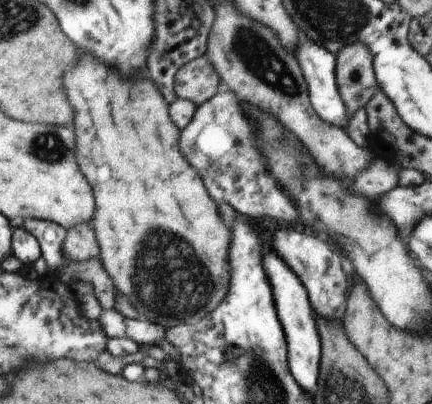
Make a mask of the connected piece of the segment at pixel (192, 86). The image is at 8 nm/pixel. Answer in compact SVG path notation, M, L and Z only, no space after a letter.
M206 55L182 65L174 75L176 97L190 99L194 105L200 106L206 99L209 101L216 93L216 89L218 89L218 75L214 73Z

